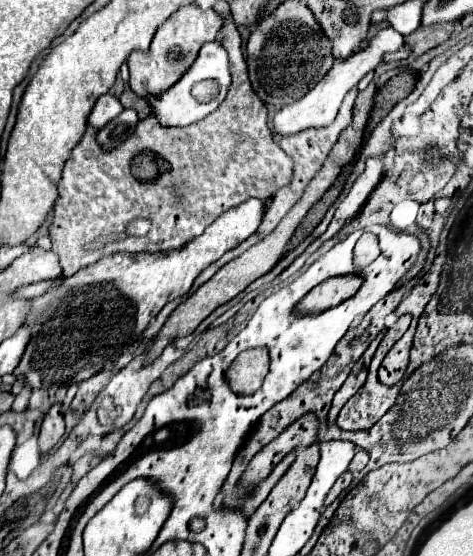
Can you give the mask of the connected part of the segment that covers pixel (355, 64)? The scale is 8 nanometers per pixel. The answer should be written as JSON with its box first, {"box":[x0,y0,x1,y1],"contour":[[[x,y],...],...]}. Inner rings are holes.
{"box":[273,26,403,136],"contour":[[[391,26],[379,30],[365,48],[357,50],[351,54],[351,58],[345,58],[345,60],[337,60],[335,66],[327,72],[327,78],[323,78],[313,90],[309,90],[301,100],[297,100],[295,104],[289,104],[285,108],[281,108],[275,116],[273,116],[273,128],[281,134],[281,136],[291,136],[291,134],[297,134],[301,130],[307,130],[307,128],[323,128],[323,126],[329,126],[335,116],[337,116],[337,110],[341,106],[341,100],[343,96],[357,86],[357,82],[371,70],[375,70],[377,64],[381,64],[383,56],[389,54],[389,52],[397,52],[399,48],[403,46],[403,36],[393,30]]]}

